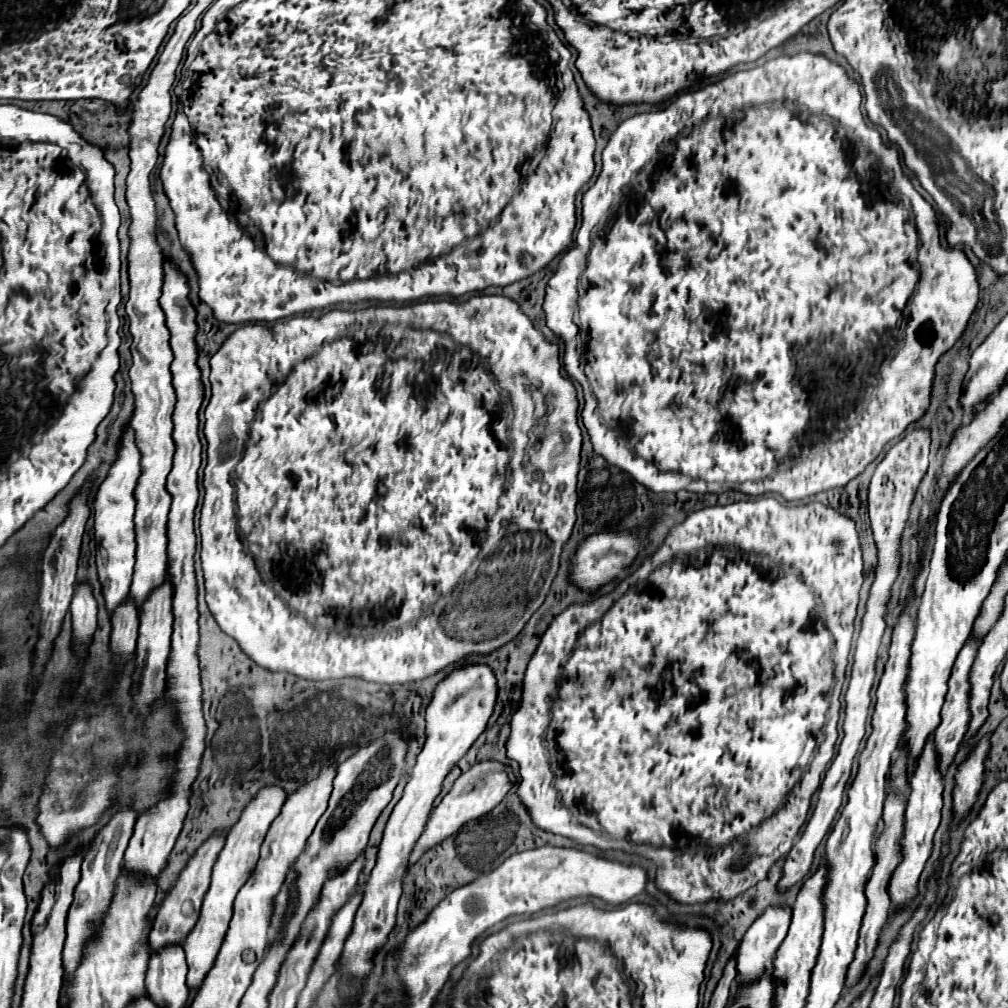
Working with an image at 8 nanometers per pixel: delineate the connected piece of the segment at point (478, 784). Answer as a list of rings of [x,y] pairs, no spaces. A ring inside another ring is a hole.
[[[482,761],[482,763],[474,765],[472,769],[468,769],[466,773],[462,773],[456,779],[456,783],[452,785],[450,793],[444,795],[440,805],[436,805],[434,811],[430,813],[430,819],[428,819],[420,839],[416,841],[416,847],[412,849],[412,859],[408,859],[408,867],[412,867],[426,851],[430,851],[438,843],[446,841],[450,835],[458,833],[458,829],[464,823],[472,821],[472,819],[480,819],[482,815],[492,811],[492,807],[496,807],[508,795],[508,791],[512,787],[514,787],[514,781],[510,779],[510,769],[502,769],[502,763],[498,763],[498,761]]]

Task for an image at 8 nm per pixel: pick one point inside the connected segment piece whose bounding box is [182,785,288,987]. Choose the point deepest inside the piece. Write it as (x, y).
(235, 863)

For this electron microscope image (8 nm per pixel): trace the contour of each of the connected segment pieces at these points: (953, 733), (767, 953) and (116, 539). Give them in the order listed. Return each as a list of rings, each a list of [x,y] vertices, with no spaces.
[[[968,639],[968,643],[962,647],[960,655],[956,657],[956,663],[954,663],[954,669],[952,669],[952,675],[950,675],[950,681],[948,681],[948,695],[946,695],[946,701],[944,701],[944,707],[942,707],[942,721],[940,725],[936,727],[934,731],[934,739],[936,739],[936,751],[940,751],[940,771],[948,771],[950,763],[954,761],[954,755],[958,751],[958,745],[964,737],[964,731],[968,727],[968,721],[970,721],[970,709],[968,709],[968,693],[970,693],[970,683],[968,683],[968,673],[970,673],[970,667],[974,663],[974,655],[980,647],[980,641],[978,639]]]
[[[772,905],[750,925],[738,947],[738,985],[754,981],[774,957],[776,949],[786,937],[792,909],[786,905]]]
[[[128,427],[122,439],[122,449],[118,453],[118,459],[114,461],[108,477],[98,487],[96,499],[92,503],[94,507],[94,529],[98,539],[98,553],[96,553],[96,565],[98,565],[98,579],[102,583],[102,595],[106,599],[106,609],[112,613],[124,599],[130,595],[130,581],[134,573],[134,487],[136,479],[140,477],[140,451],[134,443],[134,433]]]

